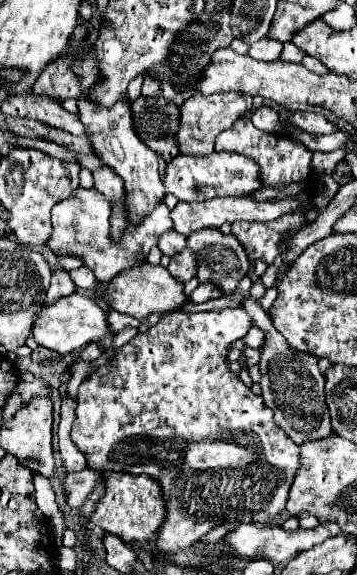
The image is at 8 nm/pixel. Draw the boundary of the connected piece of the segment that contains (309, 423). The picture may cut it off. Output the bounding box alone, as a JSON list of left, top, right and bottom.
[242,298,332,444]

